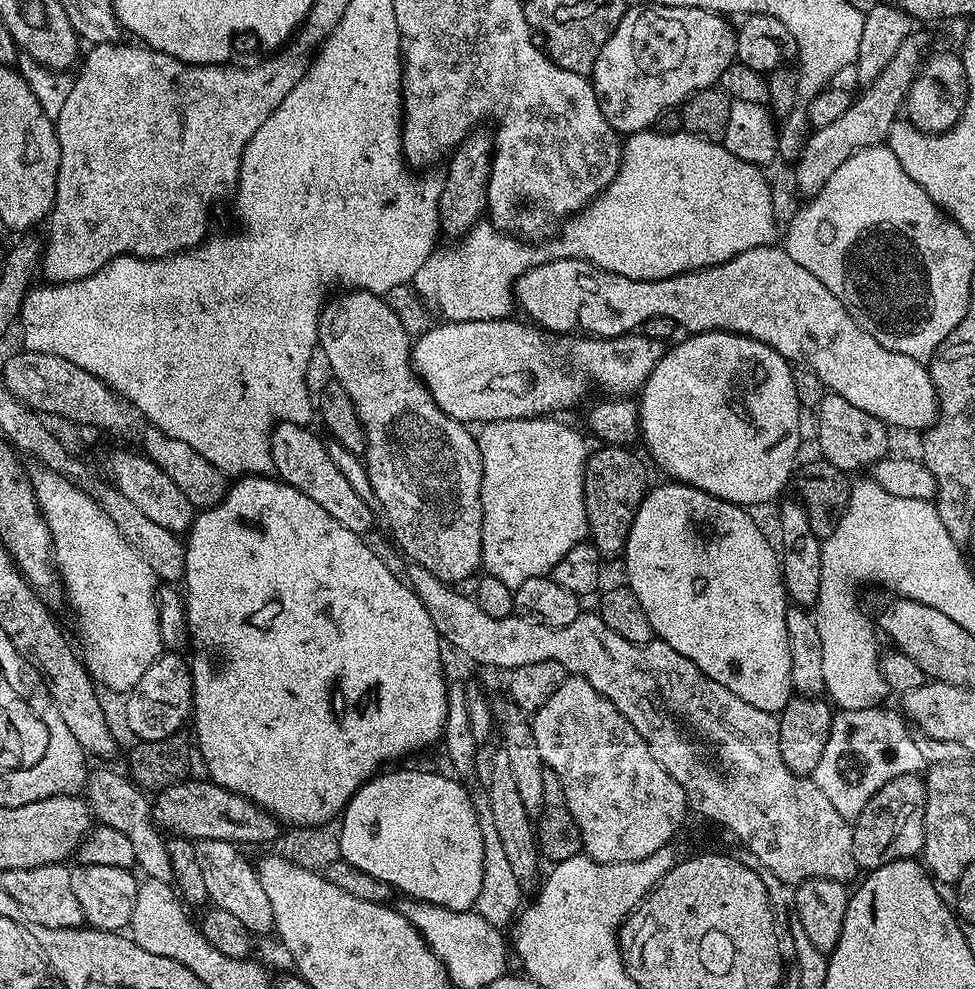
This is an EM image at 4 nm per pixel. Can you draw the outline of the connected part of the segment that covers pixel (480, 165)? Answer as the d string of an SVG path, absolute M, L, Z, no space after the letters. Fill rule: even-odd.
M476 130L451 153L447 161L448 173L442 176L444 185L440 199L440 231L445 237L462 238L485 215L493 151L493 137L489 133L487 136L484 130Z

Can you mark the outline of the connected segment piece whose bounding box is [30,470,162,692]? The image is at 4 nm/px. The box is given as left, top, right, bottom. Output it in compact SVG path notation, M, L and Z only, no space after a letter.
M39 470L32 472L30 479L36 492L36 501L40 505L40 513L44 515L46 526L52 535L52 550L58 554L54 567L65 584L64 592L68 595L68 604L76 615L76 628L80 631L80 640L84 643L82 659L88 675L101 689L109 688L114 692L117 688L130 690L150 670L150 666L160 655L162 645L158 630L158 581L155 574L140 560L140 556L126 542L118 526L112 521L95 495L87 496L67 476L59 472Z

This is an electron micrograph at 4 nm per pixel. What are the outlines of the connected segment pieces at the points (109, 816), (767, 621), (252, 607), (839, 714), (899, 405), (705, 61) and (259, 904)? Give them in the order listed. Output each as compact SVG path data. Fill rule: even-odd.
M100 768L97 772L95 769L86 781L86 799L89 808L92 809L93 817L100 824L110 826L114 830L122 830L122 834L130 838L130 846L134 846L136 868L144 871L143 875L147 879L166 881L173 879L166 840L161 829L152 819L152 804L149 797L137 788L127 775L119 776L118 773L111 772L108 768Z
M664 482L651 489L645 495L644 501L638 506L638 514L634 518L634 526L630 526L628 541L624 547L622 563L624 572L628 575L627 587L632 589L633 594L642 602L642 610L646 610L646 618L650 618L650 626L653 633L659 639L665 640L682 658L690 658L702 674L714 678L721 686L726 686L726 690L738 694L742 702L750 702L750 706L758 706L758 710L778 714L788 705L794 693L792 690L792 679L790 678L790 642L788 641L788 631L786 630L786 614L790 607L790 601L784 589L784 579L780 573L780 557L777 549L770 541L764 537L762 529L756 525L756 520L751 516L747 507L731 504L725 500L714 498L697 488L691 488L689 484L679 482Z
M251 474L237 479L221 504L203 509L186 533L182 584L188 587L186 607L192 652L192 706L199 759L200 756L204 759L212 783L253 800L277 820L297 829L314 828L335 821L352 800L352 795L388 766L383 764L399 756L408 756L435 740L437 743L444 734L449 685L444 684L446 673L439 660L438 630L434 622L430 622L426 606L422 606L420 599L401 577L399 580L384 565L383 558L366 541L364 536L346 530L342 522L334 522L334 518L330 518L318 502L306 498L302 490L294 490L294 486L279 478Z
M883 707L837 711L832 717L826 750L822 750L822 759L810 777L818 790L830 798L834 810L849 822L855 821L866 802L870 802L872 795L886 786L886 782L902 778L904 774L923 773L926 768L913 733L904 729L905 717L895 716Z
M765 246L755 248L754 250L746 250L745 252L740 252L732 260L723 260L721 264L715 264L709 268L697 268L695 272L683 272L680 276L671 276L665 280L635 280L634 278L626 278L622 274L614 274L613 272L602 270L597 264L592 264L588 260L565 260L557 258L543 264L533 265L527 272L522 273L514 285L514 300L518 305L519 311L521 308L529 316L525 317L533 325L543 328L546 332L572 334L579 329L581 333L589 336L603 336L605 338L610 336L627 336L635 333L650 318L665 316L666 318L674 318L676 325L688 334L695 334L697 332L733 332L739 336L749 336L766 346L770 346L774 350L778 350L778 354L782 354L782 358L786 358L789 364L809 368L811 372L818 374L818 378L822 378L824 387L829 393L846 398L846 402L858 406L858 410L866 410L866 414L874 414L874 418L878 418L882 423L891 426L893 429L917 428L917 430L923 430L930 427L936 421L938 405L936 402L936 391L932 385L932 375L928 373L927 367L921 361L910 358L906 354L898 354L897 352L886 350L886 346L879 344L873 336L866 334L866 330L862 330L862 326L858 326L858 322L845 310L842 302L838 302L838 298L834 298L834 294L830 294L830 290L826 290L826 286L822 286L822 282L818 282L818 278L814 278L814 274L810 274L810 270L806 270L806 266L798 266L798 262L794 262L794 258L790 258L790 254L783 247L776 247Z
M652 2L645 8L629 7L624 13L624 17L618 22L618 26L612 29L610 38L606 42L606 46L602 46L602 50L598 54L598 58L592 67L590 83L592 89L596 92L598 98L598 106L602 108L602 114L606 114L606 122L610 122L610 126L614 126L614 130L621 134L631 134L633 132L642 132L651 129L656 123L656 119L663 112L675 109L677 106L683 105L688 97L700 92L704 89L711 89L713 85L720 79L720 75L727 70L729 66L736 60L736 33L733 25L728 25L723 15L719 12L707 12L701 8L683 8L682 6L662 6L658 2Z
M201 840L196 844L199 869L206 880L208 899L215 907L234 914L242 922L242 926L260 936L275 929L274 910L270 910L270 898L266 890L262 890L260 873L243 856L241 849L225 840Z

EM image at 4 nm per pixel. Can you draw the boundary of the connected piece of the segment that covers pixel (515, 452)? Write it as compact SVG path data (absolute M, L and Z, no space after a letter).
M545 414L542 416L531 416L530 418L514 418L513 420L499 420L498 422L490 422L489 424L483 425L478 432L478 443L480 446L480 453L482 454L482 486L480 487L481 493L488 494L488 492L500 492L500 504L491 504L491 502L485 502L482 506L482 568L487 575L498 578L498 582L506 582L506 586L510 589L515 589L518 586L522 586L522 582L526 582L530 578L535 576L548 576L552 571L552 567L555 566L561 558L566 555L572 547L576 544L585 543L586 537L588 536L588 519L586 518L586 502L584 501L584 467L588 461L590 455L590 447L584 441L585 433L583 431L575 432L568 424L563 424L563 419L553 418L551 415Z

